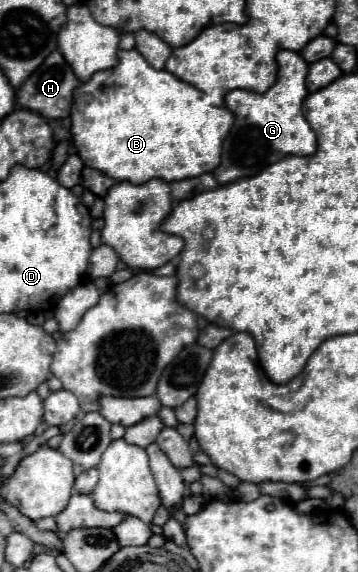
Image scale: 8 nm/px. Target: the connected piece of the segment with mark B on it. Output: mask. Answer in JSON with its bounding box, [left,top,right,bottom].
[73,50,233,186]

